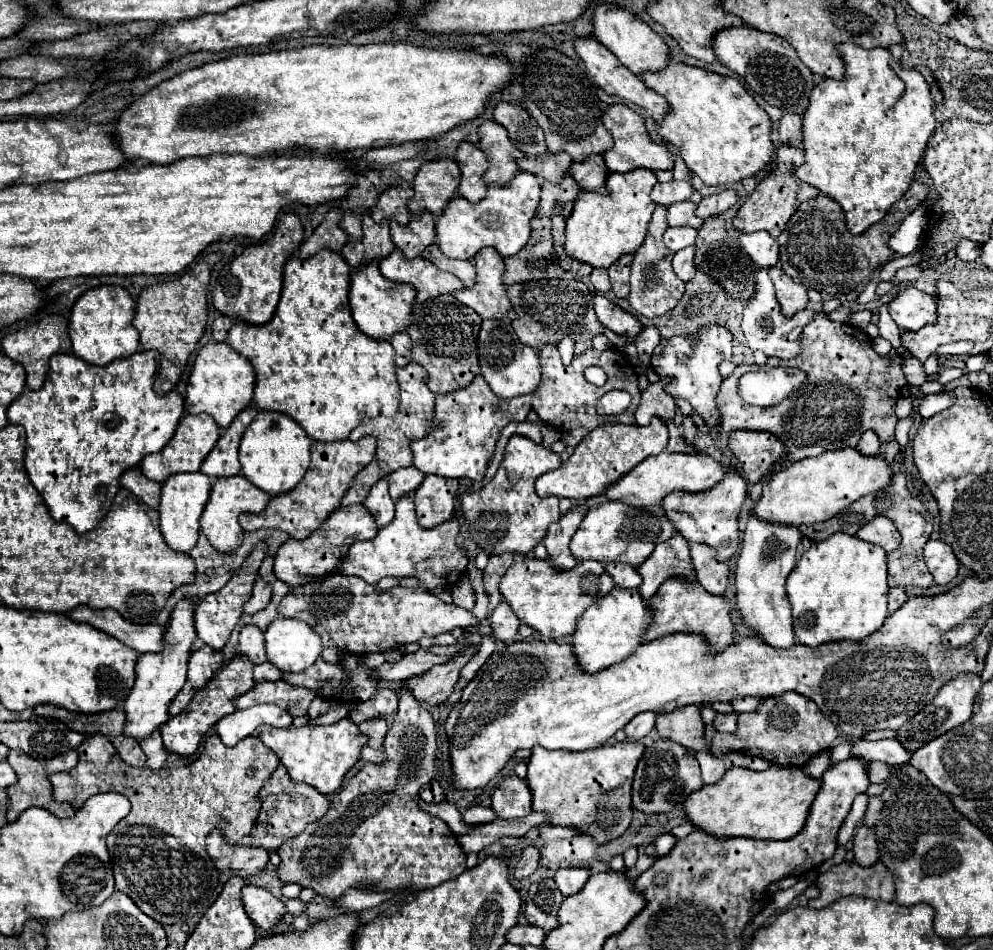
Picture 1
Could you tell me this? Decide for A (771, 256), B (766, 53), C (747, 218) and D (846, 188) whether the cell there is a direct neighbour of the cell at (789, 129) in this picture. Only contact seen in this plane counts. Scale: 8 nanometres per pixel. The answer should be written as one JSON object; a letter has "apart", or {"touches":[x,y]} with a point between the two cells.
{"A":"apart","B":{"touches":[793,112]},"C":{"touches":[789,143]},"D":{"touches":[801,131]}}

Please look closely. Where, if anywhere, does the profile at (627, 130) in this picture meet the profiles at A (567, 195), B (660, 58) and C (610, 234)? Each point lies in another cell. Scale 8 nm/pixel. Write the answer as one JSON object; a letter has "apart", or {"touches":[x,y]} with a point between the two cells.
{"A":"apart","B":"apart","C":{"touches":[632,169]}}

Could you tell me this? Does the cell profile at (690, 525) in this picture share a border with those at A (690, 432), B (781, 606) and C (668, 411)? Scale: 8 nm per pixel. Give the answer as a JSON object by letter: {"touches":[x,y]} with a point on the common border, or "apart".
{"A":"apart","B":{"touches":[740,546]},"C":"apart"}

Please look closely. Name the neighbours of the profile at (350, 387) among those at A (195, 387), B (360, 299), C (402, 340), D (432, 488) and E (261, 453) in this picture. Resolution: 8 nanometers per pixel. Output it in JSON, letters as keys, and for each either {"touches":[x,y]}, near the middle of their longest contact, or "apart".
{"A":{"touches":[250,363]},"B":{"touches":[352,314]},"C":{"touches":[394,351]},"D":"apart","E":{"touches":[292,419]}}

